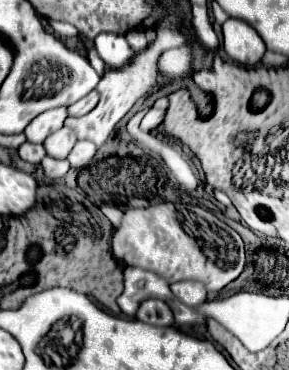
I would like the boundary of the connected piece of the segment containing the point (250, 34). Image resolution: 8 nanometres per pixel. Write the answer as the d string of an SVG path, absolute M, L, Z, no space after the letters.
M227 19L223 23L223 49L233 61L247 67L259 65L267 51L259 33L243 19Z

